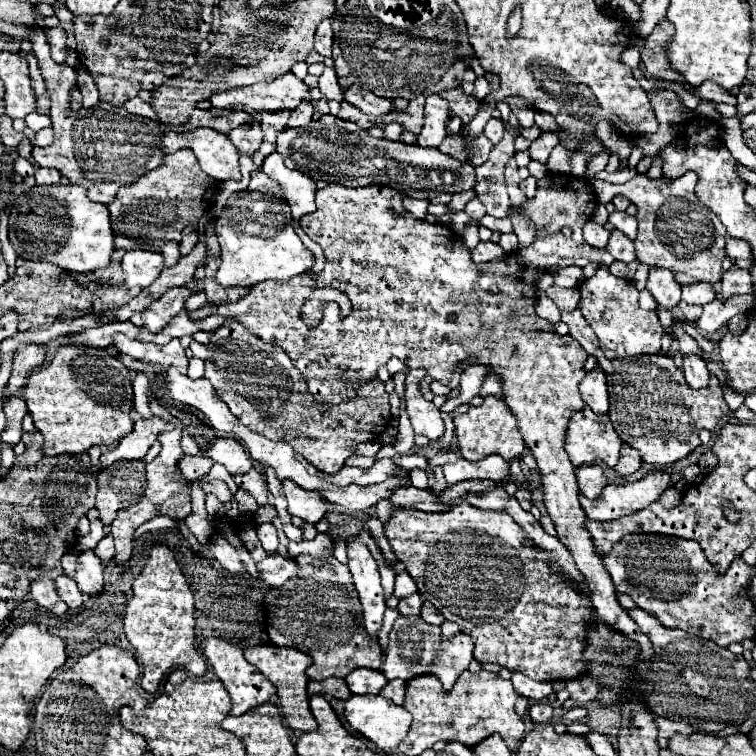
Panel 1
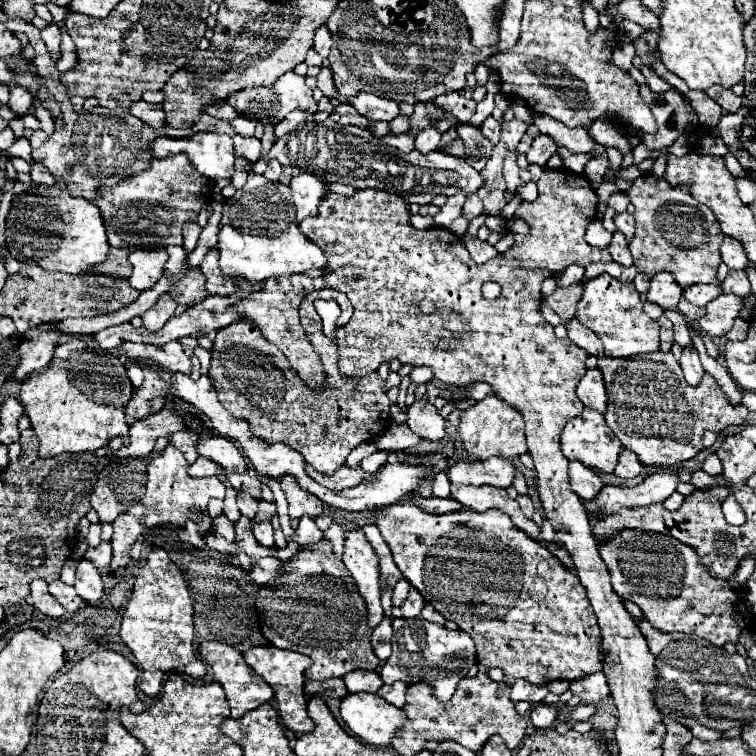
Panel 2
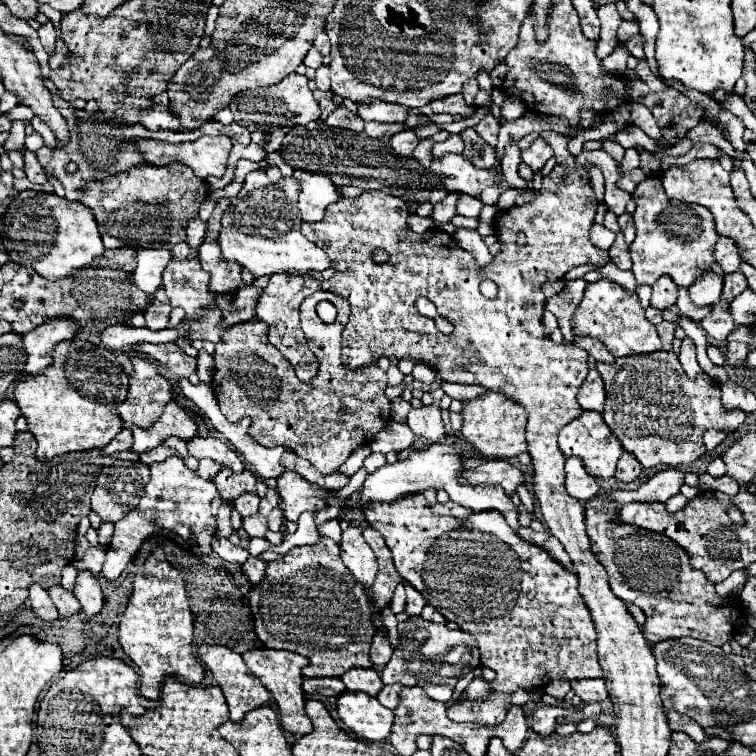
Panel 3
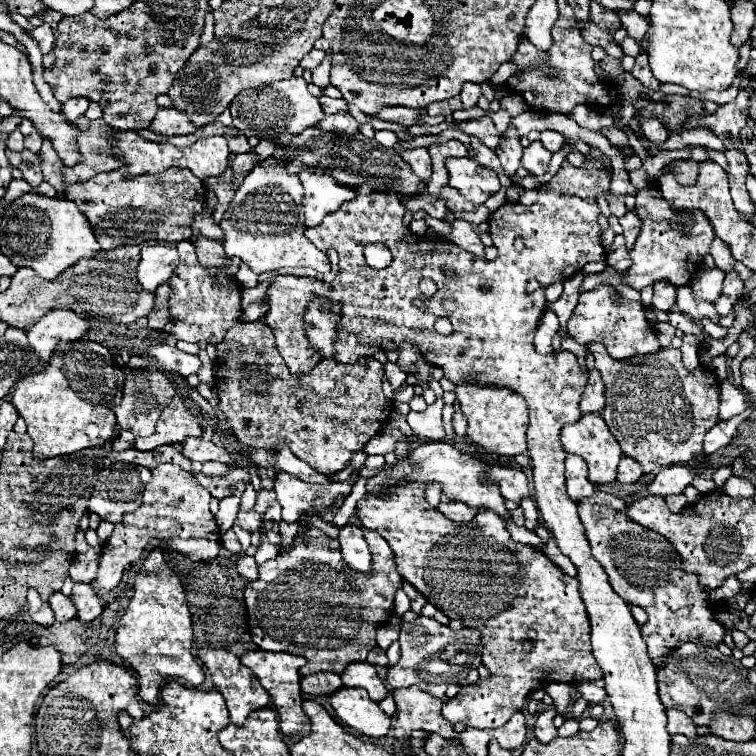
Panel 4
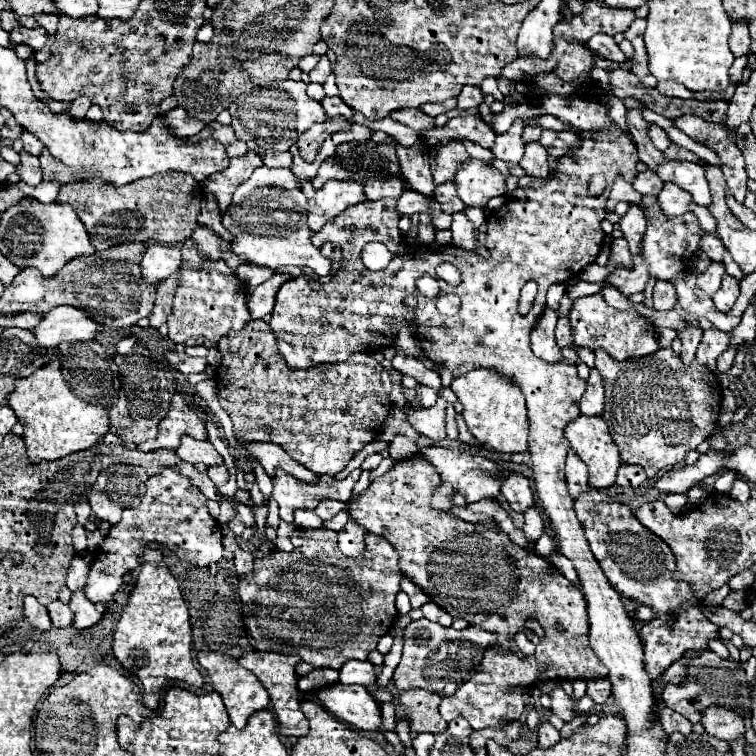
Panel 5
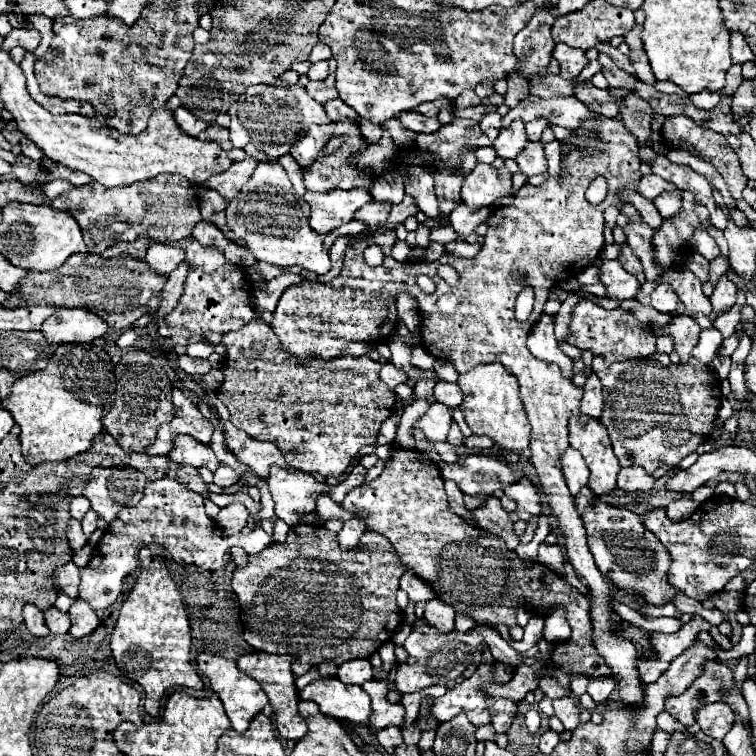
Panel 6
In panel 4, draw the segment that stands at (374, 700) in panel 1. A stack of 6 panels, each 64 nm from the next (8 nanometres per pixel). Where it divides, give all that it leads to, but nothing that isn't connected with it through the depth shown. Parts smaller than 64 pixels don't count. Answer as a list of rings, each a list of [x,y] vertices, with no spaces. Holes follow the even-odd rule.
[[[340,688],[340,692],[330,694],[330,704],[336,716],[362,736],[382,738],[390,730],[392,720],[368,698],[364,688]]]

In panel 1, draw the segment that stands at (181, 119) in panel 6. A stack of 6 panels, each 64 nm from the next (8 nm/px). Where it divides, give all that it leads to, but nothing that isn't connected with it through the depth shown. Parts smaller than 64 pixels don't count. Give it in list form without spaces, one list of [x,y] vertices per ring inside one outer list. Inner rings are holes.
[[[132,98],[132,100],[128,100],[128,104],[124,104],[124,108],[126,108],[130,114],[142,116],[142,118],[150,118],[150,120],[158,122],[158,116],[156,116],[154,108],[152,108],[148,102],[140,100],[140,98]]]

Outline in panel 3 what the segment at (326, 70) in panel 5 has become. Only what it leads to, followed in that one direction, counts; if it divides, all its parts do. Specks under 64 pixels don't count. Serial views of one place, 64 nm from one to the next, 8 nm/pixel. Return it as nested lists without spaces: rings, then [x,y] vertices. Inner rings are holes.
[[[326,64],[320,66],[320,68],[316,70],[316,78],[314,78],[314,82],[316,82],[318,90],[322,90],[322,92],[330,92],[330,68],[328,68]]]

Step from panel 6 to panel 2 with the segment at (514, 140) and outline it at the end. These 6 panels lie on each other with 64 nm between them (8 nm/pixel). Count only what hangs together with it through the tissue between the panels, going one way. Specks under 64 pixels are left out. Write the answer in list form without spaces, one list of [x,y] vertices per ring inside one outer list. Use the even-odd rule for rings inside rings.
[[[516,150],[508,152],[508,156],[504,160],[504,180],[512,194],[516,194],[516,184],[524,184],[520,180],[520,168],[516,166]]]

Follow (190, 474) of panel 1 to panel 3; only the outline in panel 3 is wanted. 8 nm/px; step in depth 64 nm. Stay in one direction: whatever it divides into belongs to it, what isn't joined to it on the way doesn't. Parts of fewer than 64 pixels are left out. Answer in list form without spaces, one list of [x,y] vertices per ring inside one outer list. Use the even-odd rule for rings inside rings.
[[[200,460],[200,468],[198,468],[196,472],[198,472],[204,480],[210,480],[210,478],[214,478],[220,470],[222,470],[220,464],[216,464],[216,462],[212,462],[212,460]]]

